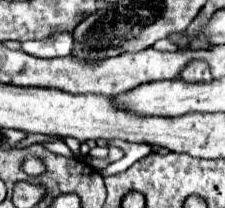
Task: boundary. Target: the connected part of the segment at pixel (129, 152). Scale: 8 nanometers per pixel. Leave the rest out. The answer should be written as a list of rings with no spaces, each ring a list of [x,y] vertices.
[[[110,140],[108,146],[120,148],[120,150],[124,152],[124,156],[122,156],[122,160],[110,164],[110,166],[102,172],[102,176],[110,176],[110,174],[116,174],[116,172],[124,172],[124,170],[128,170],[134,162],[138,162],[138,160],[142,160],[144,156],[150,154],[150,146],[146,146],[146,144],[130,144],[130,142],[124,142],[124,140]]]

